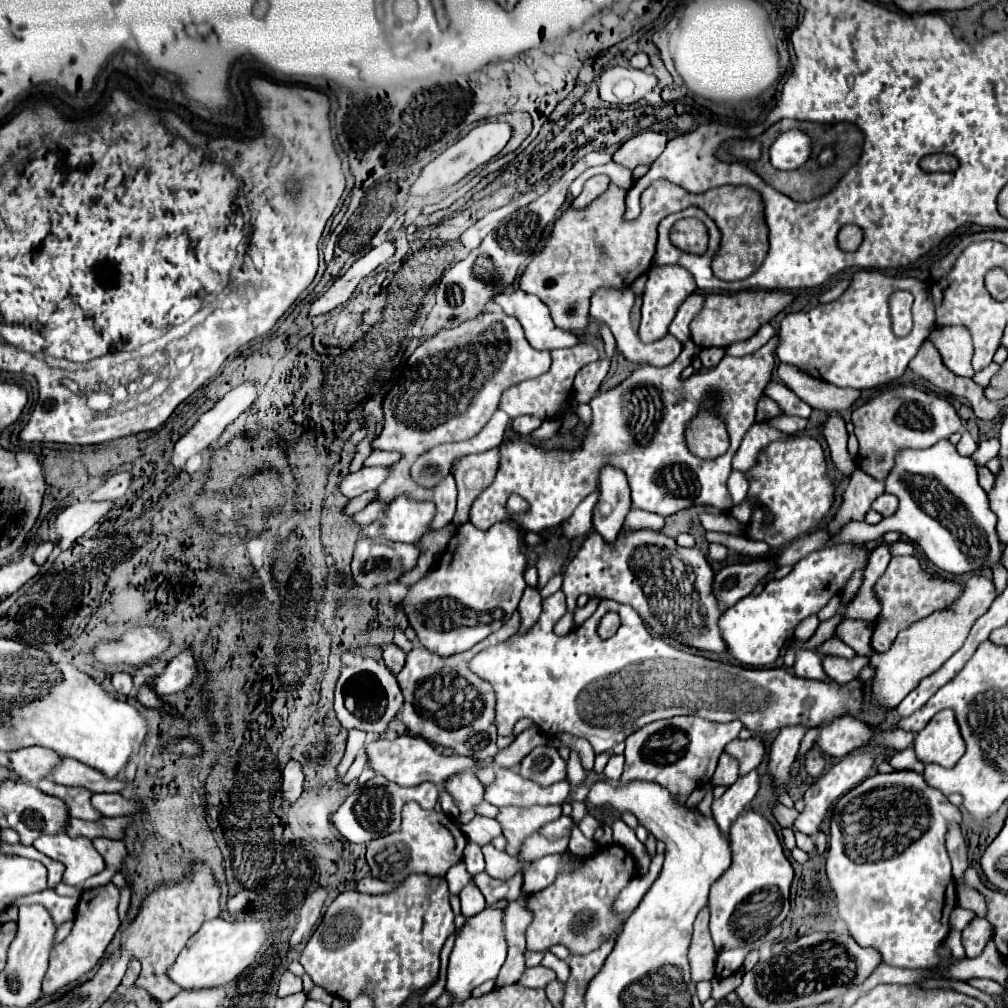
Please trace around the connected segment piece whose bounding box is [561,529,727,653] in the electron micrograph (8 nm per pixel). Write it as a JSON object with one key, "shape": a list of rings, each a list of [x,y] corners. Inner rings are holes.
{"shape":[[[593,531],[575,557],[569,559],[561,591],[567,597],[567,611],[575,611],[581,593],[597,599],[613,599],[635,607],[643,623],[659,635],[687,643],[697,651],[723,653],[727,651],[727,643],[717,623],[725,609],[713,595],[713,579],[715,573],[697,547],[679,547],[675,539],[661,531],[621,531],[613,543],[607,543]]]}

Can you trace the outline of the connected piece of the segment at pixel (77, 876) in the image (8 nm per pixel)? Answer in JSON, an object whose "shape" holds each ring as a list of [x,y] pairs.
{"shape":[[[65,833],[41,835],[33,843],[33,847],[65,865],[65,873],[61,881],[67,885],[81,885],[85,879],[105,869],[105,861],[93,847],[91,839],[83,839],[83,837],[71,839]]]}

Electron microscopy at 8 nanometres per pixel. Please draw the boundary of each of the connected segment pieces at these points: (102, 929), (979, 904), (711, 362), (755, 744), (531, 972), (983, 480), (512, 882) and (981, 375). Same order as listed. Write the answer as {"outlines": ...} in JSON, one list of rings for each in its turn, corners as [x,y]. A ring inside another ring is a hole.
{"outlines":[[[[113,883],[85,891],[81,895],[71,933],[59,945],[55,945],[51,951],[49,969],[43,979],[43,993],[51,995],[51,993],[61,991],[69,983],[79,981],[85,973],[89,973],[101,961],[107,945],[111,943],[111,939],[115,937],[115,933],[119,929],[117,905],[119,905],[119,889]]],[[[961,887],[961,891],[957,891],[957,901],[959,901],[959,907],[969,907],[977,915],[985,917],[985,913],[987,913],[985,911],[985,899],[977,891],[965,891]]],[[[710,347],[702,349],[699,353],[699,358],[703,367],[713,368],[719,364],[725,355],[725,349],[718,347]]],[[[735,739],[725,745],[725,753],[729,753],[739,761],[739,775],[747,775],[761,763],[765,749],[759,739],[747,739],[747,741]]],[[[537,965],[537,967],[529,967],[529,969],[523,973],[523,977],[519,979],[519,983],[525,985],[525,987],[545,987],[545,985],[549,985],[553,979],[555,979],[555,971]]],[[[979,465],[977,467],[977,473],[979,473],[979,485],[985,491],[991,491],[991,487],[993,487],[993,473],[985,465]]],[[[519,873],[519,875],[515,875],[515,877],[511,877],[509,881],[505,881],[503,885],[505,885],[505,897],[503,899],[507,899],[507,901],[515,901],[519,895],[521,895],[521,883],[523,883],[523,875]]],[[[991,363],[991,365],[989,365],[989,367],[985,367],[983,371],[975,373],[975,375],[973,375],[973,381],[975,381],[975,383],[979,383],[981,387],[987,387],[987,385],[989,385],[989,379],[991,379],[997,371],[999,371],[999,365],[997,365],[997,363]]]]}

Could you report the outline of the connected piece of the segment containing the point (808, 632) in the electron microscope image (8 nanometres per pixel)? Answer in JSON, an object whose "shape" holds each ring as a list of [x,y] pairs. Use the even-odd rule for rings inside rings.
{"shape":[[[817,617],[803,619],[803,621],[795,627],[795,639],[799,639],[799,641],[809,641],[809,639],[813,637],[813,633],[817,631],[817,625],[819,625],[819,619],[817,619]]]}

